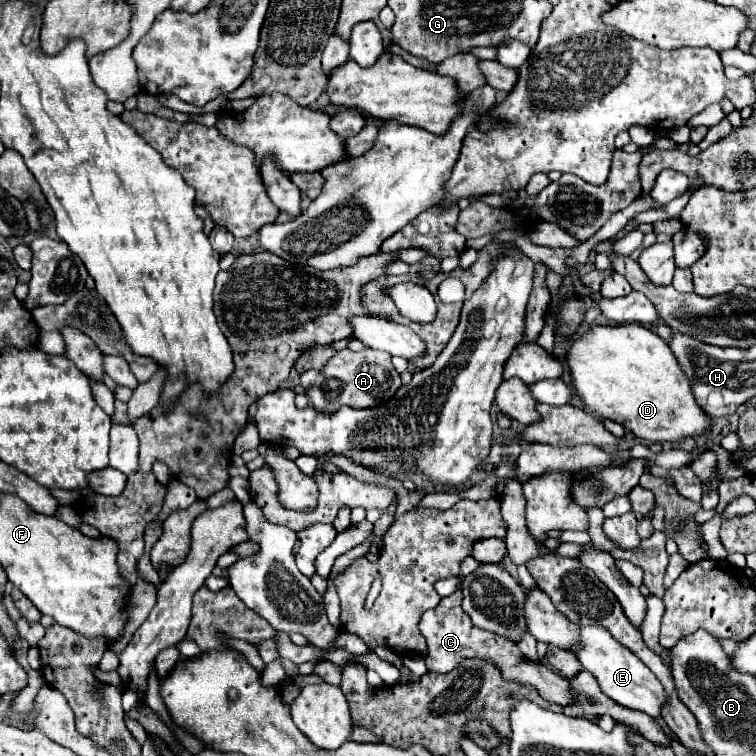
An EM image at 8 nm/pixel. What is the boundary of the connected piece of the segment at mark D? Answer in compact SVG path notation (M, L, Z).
M624 323L614 327L594 325L584 333L576 333L568 343L566 363L572 377L572 387L576 389L582 407L602 419L620 423L640 439L652 443L678 441L684 437L696 437L698 433L704 433L710 427L710 419L702 415L702 409L694 401L690 393L690 381L680 371L668 343L640 323Z

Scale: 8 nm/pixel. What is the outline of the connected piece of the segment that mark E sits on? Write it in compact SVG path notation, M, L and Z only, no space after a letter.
M600 625L580 627L580 641L578 641L578 649L574 651L574 655L580 661L582 669L590 671L596 677L602 693L608 695L612 701L628 709L642 711L654 719L660 717L660 705L666 701L666 693L660 681L630 649L618 643L612 637L612 633L608 633L604 627Z

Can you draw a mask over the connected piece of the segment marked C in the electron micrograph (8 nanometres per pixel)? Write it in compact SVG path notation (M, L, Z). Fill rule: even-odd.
M460 589L448 597L442 597L438 607L423 613L420 620L420 632L426 637L426 645L428 645L428 651L424 655L428 671L450 673L464 659L482 659L486 663L494 663L506 681L516 681L520 685L532 685L538 691L538 695L550 703L558 703L562 707L570 703L570 693L568 693L570 683L566 677L554 673L544 661L532 661L524 657L518 645L510 641L508 637L502 637L494 631L486 631L486 629L472 625L468 613L464 613L462 609Z

